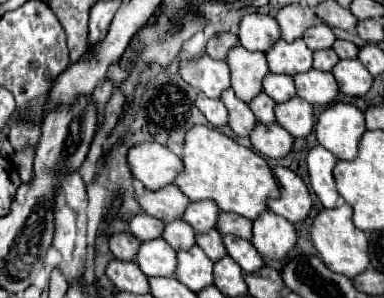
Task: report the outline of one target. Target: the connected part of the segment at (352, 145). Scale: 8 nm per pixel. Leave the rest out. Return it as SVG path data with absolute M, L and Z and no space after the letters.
M333 103L323 109L315 123L319 145L329 149L337 159L355 157L359 137L365 133L365 117L351 103Z

